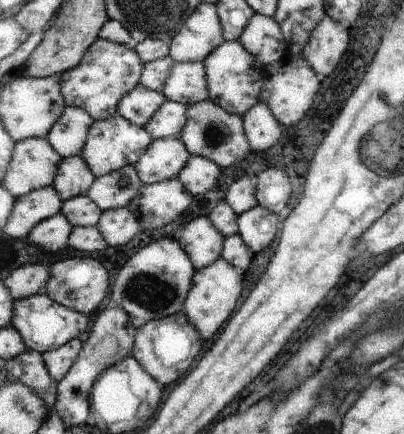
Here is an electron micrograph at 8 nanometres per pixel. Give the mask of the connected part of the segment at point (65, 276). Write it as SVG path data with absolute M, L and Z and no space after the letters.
M76 257L74 259L66 259L56 262L50 268L51 280L45 291L49 292L55 301L59 301L69 309L85 315L94 314L110 294L110 272L96 258Z

